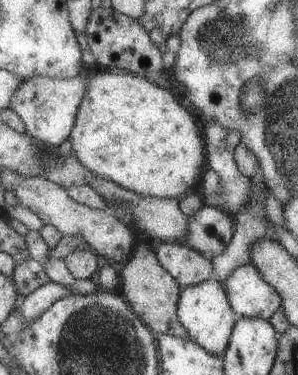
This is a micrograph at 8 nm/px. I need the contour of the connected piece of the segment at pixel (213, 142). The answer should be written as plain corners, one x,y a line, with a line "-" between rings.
205,120
205,167
218,175
220,192
206,194
202,201
204,205
220,209
233,216
242,206
248,204
252,182
240,174
232,156
233,151
228,150
224,142
227,134
228,130
222,128
218,122

